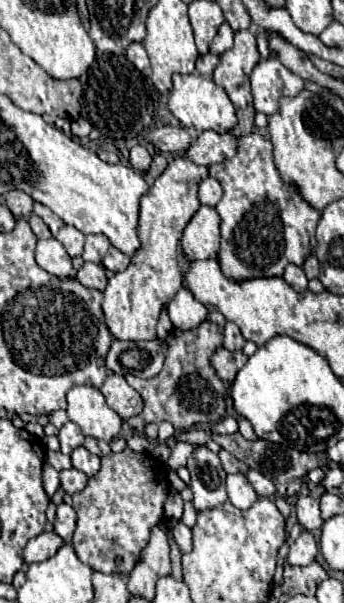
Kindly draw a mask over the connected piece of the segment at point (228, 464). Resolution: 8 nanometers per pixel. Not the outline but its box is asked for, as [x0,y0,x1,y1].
[219,450,249,474]

